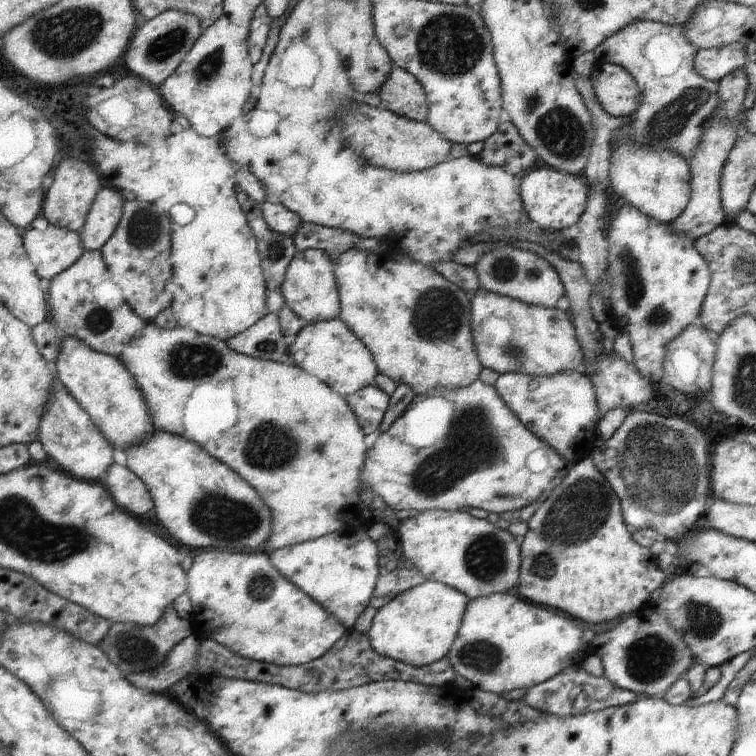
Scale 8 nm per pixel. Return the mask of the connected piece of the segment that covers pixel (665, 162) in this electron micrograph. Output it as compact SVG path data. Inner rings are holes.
M620 135L615 144L617 147L611 148L608 172L609 186L612 187L613 192L616 192L621 198L625 198L630 205L638 208L648 217L662 223L676 221L687 208L691 192L691 175L686 160L676 151L642 147L630 135Z

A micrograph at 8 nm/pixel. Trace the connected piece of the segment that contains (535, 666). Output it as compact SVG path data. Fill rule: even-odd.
M515 592L494 593L468 603L460 630L446 658L452 664L454 672L470 680L474 688L497 696L515 689L530 689L567 669L582 668L581 664L589 651L589 646L582 644L583 634L584 630L572 617L558 616L553 610L522 600Z

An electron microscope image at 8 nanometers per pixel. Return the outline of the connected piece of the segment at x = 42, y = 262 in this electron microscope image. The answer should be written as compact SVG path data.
M49 225L46 230L22 231L23 245L40 278L52 280L84 254L79 234Z

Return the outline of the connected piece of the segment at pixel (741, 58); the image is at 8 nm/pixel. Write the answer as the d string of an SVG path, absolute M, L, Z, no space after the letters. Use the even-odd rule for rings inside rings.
M729 43L712 49L698 49L694 58L694 69L702 78L720 82L728 74L741 70L747 64L749 47L740 43Z

